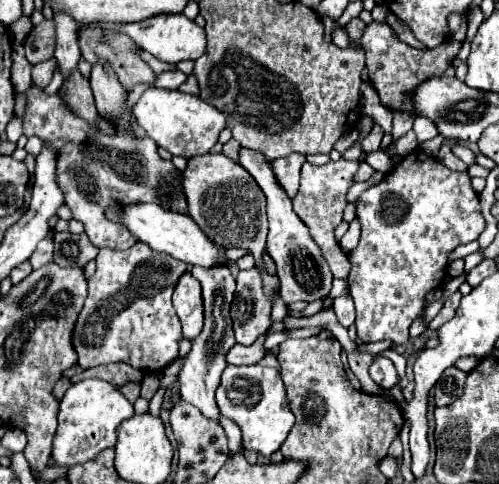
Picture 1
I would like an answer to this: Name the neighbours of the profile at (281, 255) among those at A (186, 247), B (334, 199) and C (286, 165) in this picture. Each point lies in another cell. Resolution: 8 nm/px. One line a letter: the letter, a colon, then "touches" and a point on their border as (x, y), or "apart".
A: apart
B: touches (312, 239)
C: touches (280, 183)

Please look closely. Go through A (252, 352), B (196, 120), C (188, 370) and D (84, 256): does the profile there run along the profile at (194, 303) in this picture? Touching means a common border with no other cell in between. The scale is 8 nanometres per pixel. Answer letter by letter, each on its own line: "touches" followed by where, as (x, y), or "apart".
A: apart
B: apart
C: touches (203, 303)
D: apart

